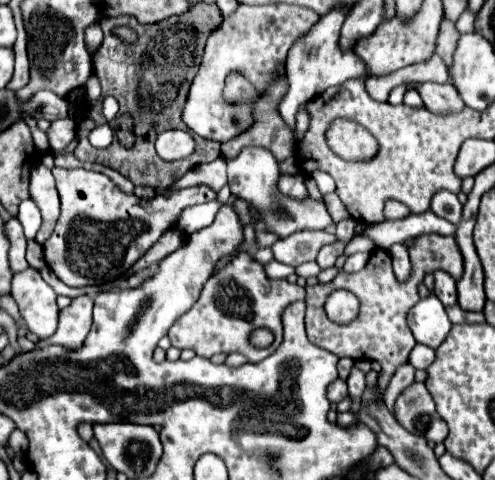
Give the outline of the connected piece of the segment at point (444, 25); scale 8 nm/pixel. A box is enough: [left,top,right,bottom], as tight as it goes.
[436,20,460,64]

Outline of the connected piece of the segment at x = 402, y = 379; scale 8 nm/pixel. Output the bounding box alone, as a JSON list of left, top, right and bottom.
[386,364,416,410]

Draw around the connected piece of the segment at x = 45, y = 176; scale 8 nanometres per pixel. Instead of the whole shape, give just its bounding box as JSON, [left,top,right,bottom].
[30,160,60,244]

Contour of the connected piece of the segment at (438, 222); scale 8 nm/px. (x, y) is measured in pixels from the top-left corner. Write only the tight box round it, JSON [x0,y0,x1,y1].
[360,210,456,248]

